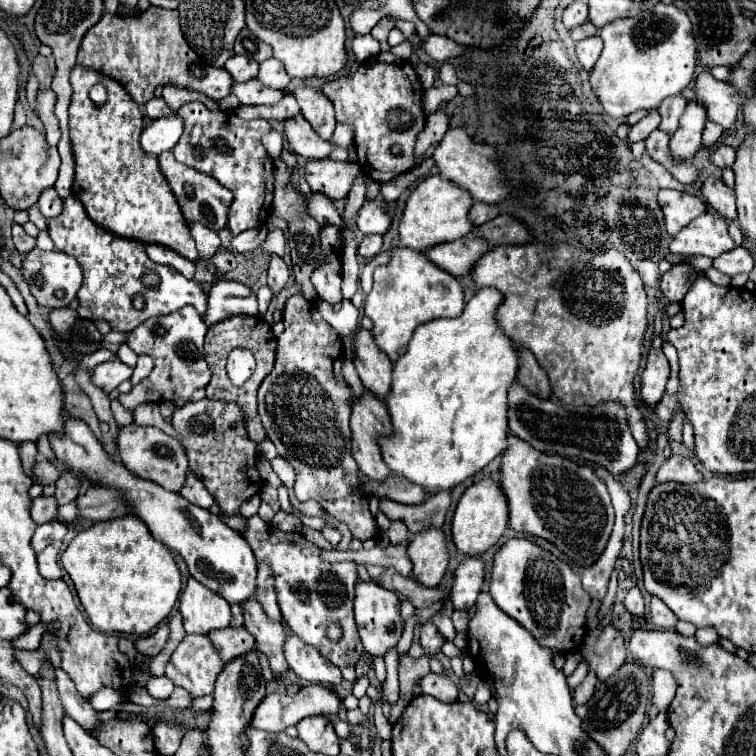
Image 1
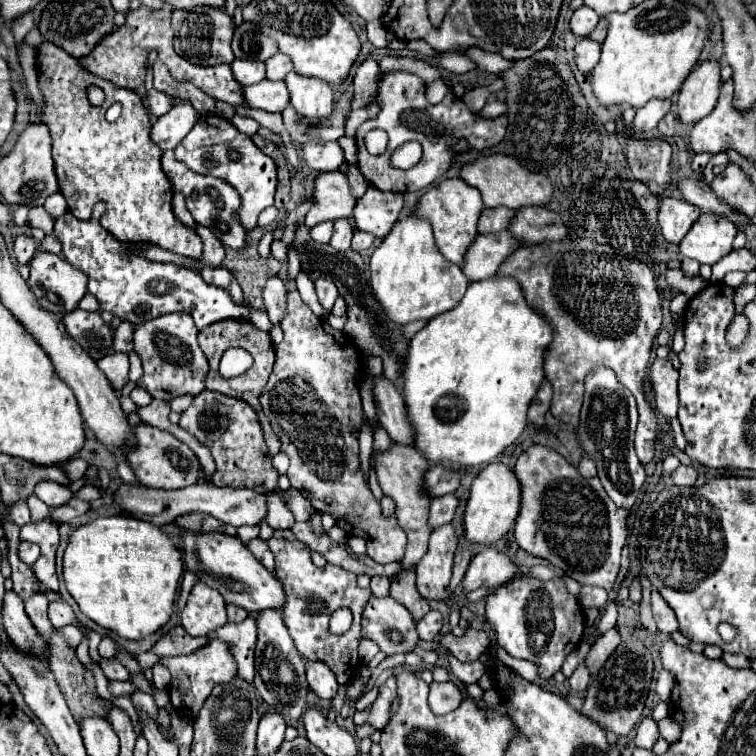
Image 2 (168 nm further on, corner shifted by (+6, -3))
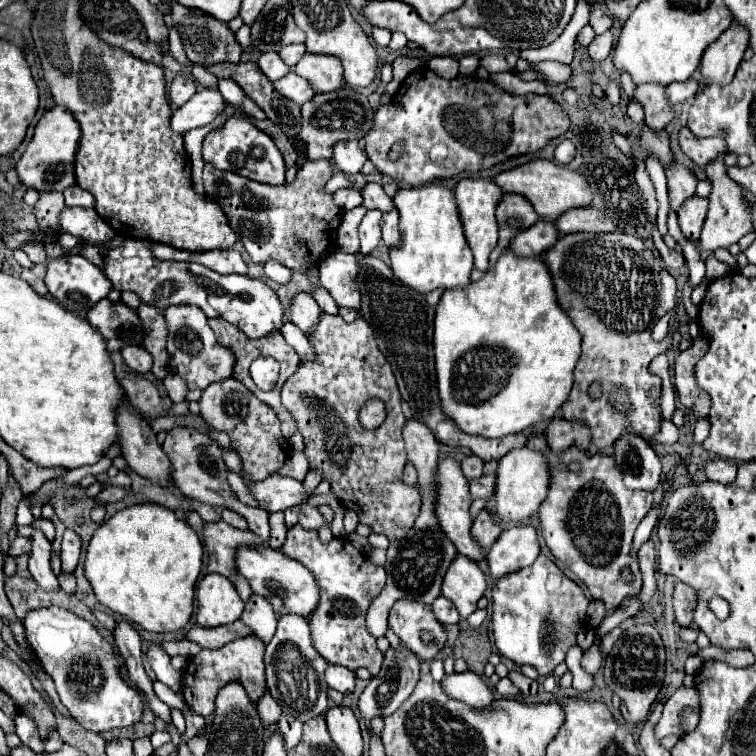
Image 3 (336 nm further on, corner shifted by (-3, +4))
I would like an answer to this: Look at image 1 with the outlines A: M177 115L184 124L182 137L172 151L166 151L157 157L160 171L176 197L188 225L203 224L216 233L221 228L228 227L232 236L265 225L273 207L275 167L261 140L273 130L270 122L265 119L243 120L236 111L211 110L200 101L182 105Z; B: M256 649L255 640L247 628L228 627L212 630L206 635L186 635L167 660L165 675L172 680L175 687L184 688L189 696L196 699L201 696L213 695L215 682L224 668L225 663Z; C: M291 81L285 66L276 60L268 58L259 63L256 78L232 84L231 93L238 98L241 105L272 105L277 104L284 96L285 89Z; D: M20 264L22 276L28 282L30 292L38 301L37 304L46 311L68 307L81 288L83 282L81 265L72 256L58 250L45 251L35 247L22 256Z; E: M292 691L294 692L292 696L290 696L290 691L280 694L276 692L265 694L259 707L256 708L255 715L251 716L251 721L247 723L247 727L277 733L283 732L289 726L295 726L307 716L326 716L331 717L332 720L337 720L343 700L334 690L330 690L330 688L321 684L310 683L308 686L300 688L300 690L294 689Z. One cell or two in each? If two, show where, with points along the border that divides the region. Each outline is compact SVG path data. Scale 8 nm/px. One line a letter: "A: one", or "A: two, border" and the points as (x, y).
A: two, border (172, 151), (176, 160), (211, 175), (232, 194), (231, 202), (226, 212), (227, 226)
B: two, border (206, 635), (217, 654), (225, 662)
C: two, border (256, 77), (268, 87), (284, 90)
D: one
E: one

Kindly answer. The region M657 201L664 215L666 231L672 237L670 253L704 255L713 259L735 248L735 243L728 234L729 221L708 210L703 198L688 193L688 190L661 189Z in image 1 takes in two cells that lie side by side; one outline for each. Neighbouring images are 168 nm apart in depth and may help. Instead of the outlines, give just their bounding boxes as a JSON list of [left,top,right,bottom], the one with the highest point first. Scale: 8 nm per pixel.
[[657,189,708,237],[669,210,735,258]]

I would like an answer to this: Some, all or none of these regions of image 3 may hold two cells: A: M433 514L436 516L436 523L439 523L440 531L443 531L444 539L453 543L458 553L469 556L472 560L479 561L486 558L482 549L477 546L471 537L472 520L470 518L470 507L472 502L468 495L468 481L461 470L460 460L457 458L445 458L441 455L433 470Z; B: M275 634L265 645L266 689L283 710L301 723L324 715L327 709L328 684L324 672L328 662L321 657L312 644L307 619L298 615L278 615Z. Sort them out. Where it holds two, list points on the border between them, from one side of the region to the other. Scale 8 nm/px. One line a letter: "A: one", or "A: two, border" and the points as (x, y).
A: one
B: one

